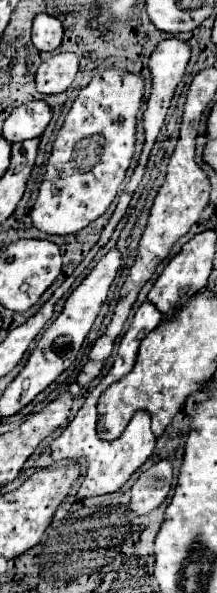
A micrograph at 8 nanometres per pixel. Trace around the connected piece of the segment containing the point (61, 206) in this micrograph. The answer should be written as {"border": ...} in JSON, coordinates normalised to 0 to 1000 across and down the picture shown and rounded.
{"border":[[[488,116],[369,150],[359,164],[332,174],[323,191],[295,201],[286,218],[249,238],[212,295],[175,322],[175,336],[147,349],[147,376],[203,393],[230,396],[323,396],[452,369],[525,339],[553,309],[581,298],[599,272],[627,248],[627,197],[664,167],[664,133],[636,123],[590,123],[571,116]]]}

